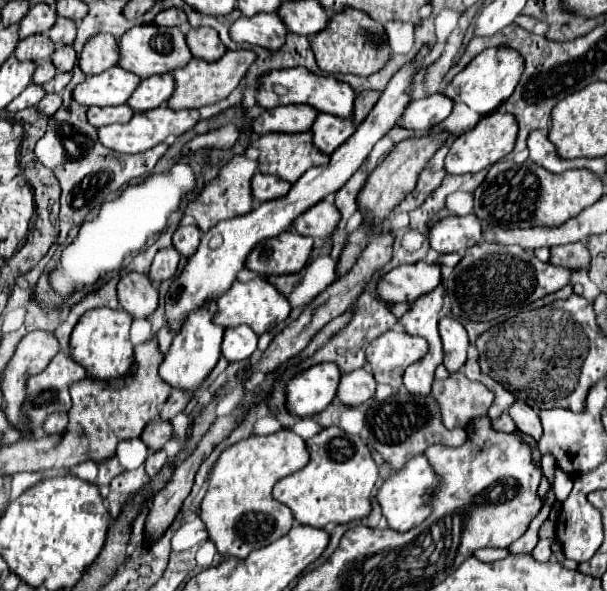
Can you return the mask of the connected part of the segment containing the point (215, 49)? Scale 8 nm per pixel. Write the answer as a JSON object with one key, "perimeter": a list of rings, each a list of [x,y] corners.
{"perimeter":[[[197,27],[187,31],[187,43],[193,53],[193,57],[203,59],[203,61],[217,61],[221,55],[225,55],[227,47],[221,43],[219,35],[211,27]]]}

